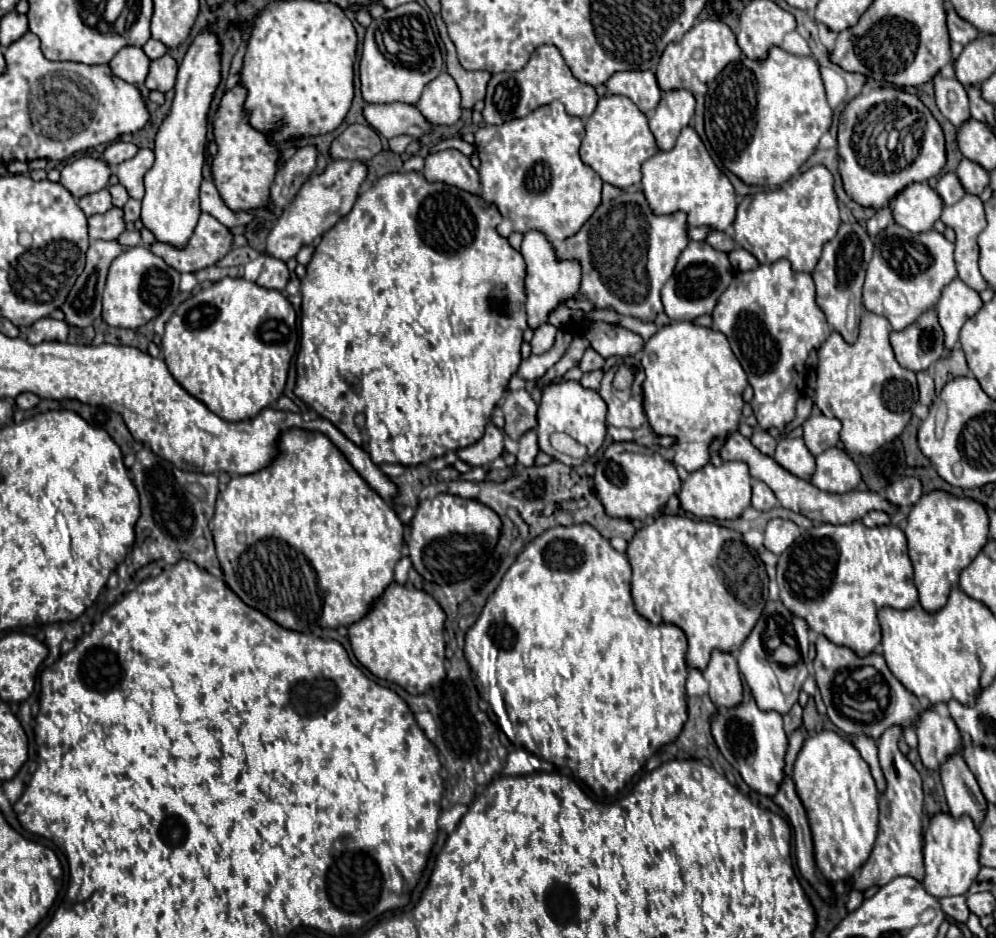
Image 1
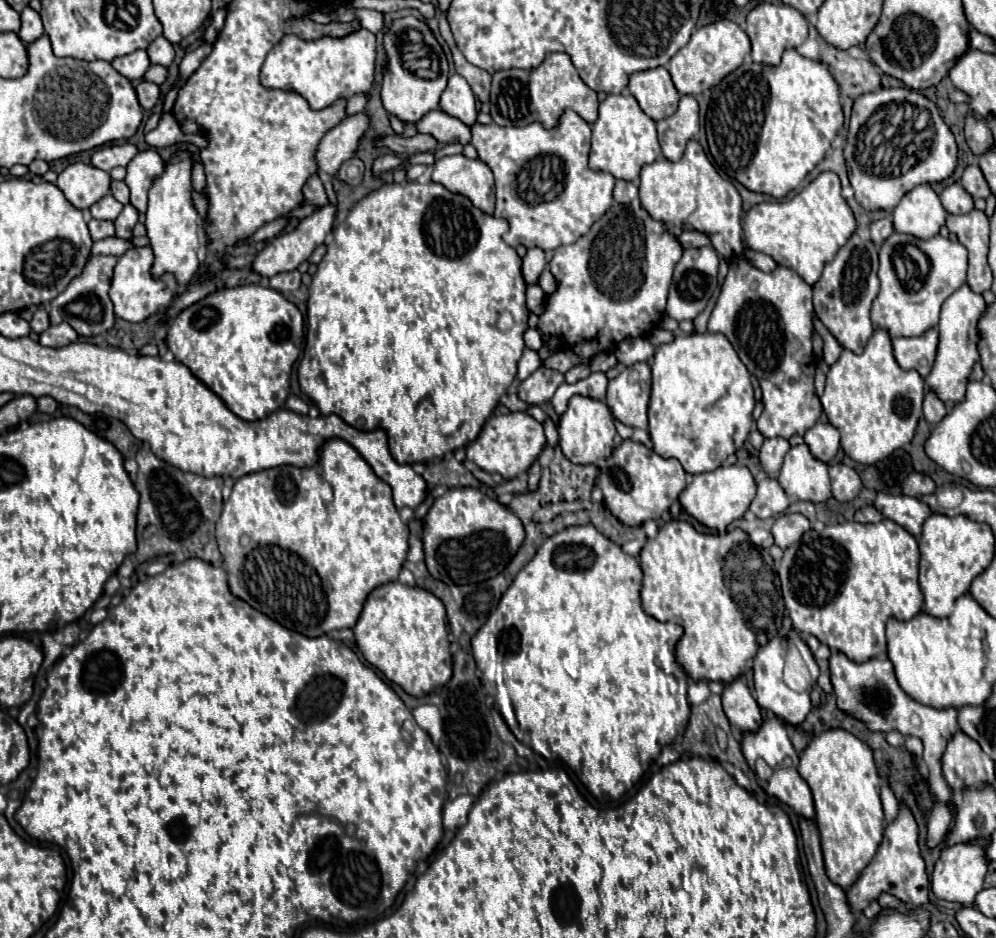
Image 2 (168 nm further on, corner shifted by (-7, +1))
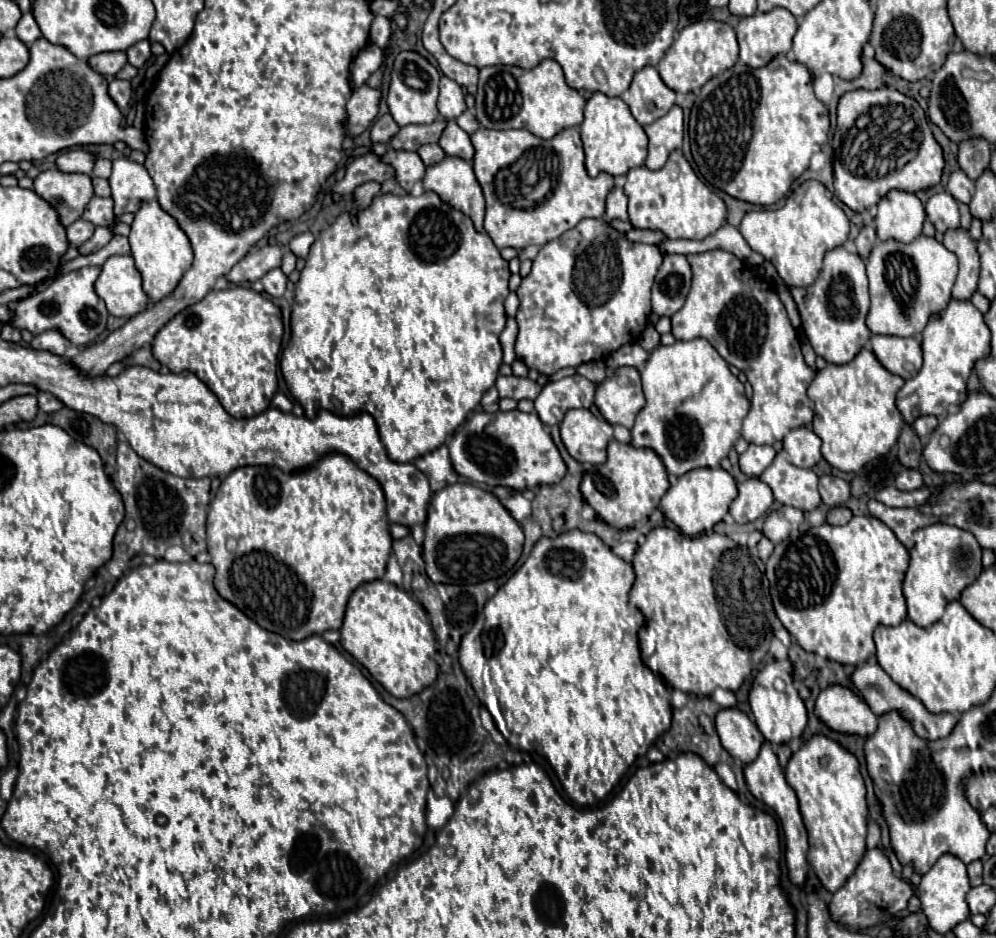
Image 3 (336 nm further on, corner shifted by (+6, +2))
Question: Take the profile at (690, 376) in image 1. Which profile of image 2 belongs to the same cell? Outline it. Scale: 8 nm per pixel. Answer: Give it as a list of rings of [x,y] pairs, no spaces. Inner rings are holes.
[[[678,334],[672,342],[656,348],[650,362],[652,396],[650,396],[650,440],[654,450],[664,458],[676,458],[690,474],[716,470],[730,454],[738,452],[752,426],[754,390],[746,366],[740,362],[724,334]]]

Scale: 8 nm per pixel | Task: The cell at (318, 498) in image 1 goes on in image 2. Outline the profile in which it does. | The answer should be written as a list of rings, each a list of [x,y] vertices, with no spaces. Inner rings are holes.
[[[328,440],[324,442],[322,450],[320,450],[320,460],[310,466],[310,468],[294,468],[294,466],[278,466],[278,468],[268,468],[268,470],[260,470],[260,472],[252,472],[242,476],[240,480],[236,480],[230,498],[224,502],[222,508],[222,516],[216,524],[216,542],[218,548],[222,552],[224,558],[224,570],[228,574],[228,586],[230,592],[234,596],[238,596],[240,600],[248,602],[252,608],[260,610],[262,614],[266,614],[268,618],[276,620],[278,624],[282,624],[288,630],[300,632],[304,636],[316,638],[316,636],[324,636],[332,630],[342,630],[342,628],[354,628],[364,600],[366,596],[380,584],[398,580],[400,568],[406,562],[406,552],[408,552],[408,526],[400,520],[400,514],[392,502],[392,488],[380,480],[374,470],[370,468],[370,464],[358,454],[356,448],[352,448],[348,442],[344,440]]]

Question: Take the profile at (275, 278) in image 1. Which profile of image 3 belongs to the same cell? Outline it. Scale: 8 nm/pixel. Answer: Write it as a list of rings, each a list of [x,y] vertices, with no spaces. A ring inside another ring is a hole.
[[[273,269],[261,277],[261,283],[265,287],[265,293],[271,297],[283,297],[285,285],[287,285],[287,275],[281,269]]]

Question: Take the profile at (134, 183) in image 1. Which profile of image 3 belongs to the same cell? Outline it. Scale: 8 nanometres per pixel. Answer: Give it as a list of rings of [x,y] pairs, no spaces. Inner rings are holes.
[[[125,157],[113,161],[109,185],[113,191],[117,217],[123,213],[135,213],[141,201],[155,199],[155,183],[149,177],[145,165],[139,165]]]

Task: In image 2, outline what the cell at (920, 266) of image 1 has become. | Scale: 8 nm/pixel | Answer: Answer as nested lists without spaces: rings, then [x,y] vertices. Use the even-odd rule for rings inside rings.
[[[894,232],[880,248],[880,294],[872,304],[872,322],[884,328],[892,338],[920,336],[938,326],[942,302],[966,284],[968,252],[960,242],[942,238],[940,234],[930,240],[920,240],[910,234]]]

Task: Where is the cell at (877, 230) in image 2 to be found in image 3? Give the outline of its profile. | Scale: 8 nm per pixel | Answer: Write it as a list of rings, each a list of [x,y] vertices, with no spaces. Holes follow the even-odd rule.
[[[865,225],[865,227],[861,227],[861,231],[859,231],[857,239],[855,239],[857,253],[859,253],[863,259],[867,259],[869,253],[871,253],[871,247],[875,245],[875,241],[877,241],[875,227],[873,227],[873,225]]]

